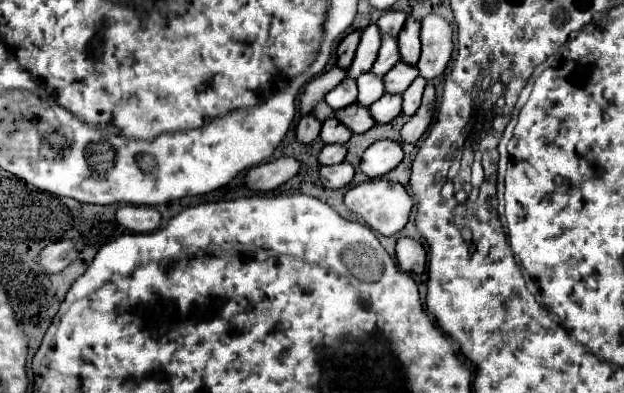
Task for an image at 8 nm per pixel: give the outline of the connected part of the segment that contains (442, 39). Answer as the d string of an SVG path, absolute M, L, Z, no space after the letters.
M427 16L421 22L419 74L425 80L441 76L453 54L453 30L441 16Z

